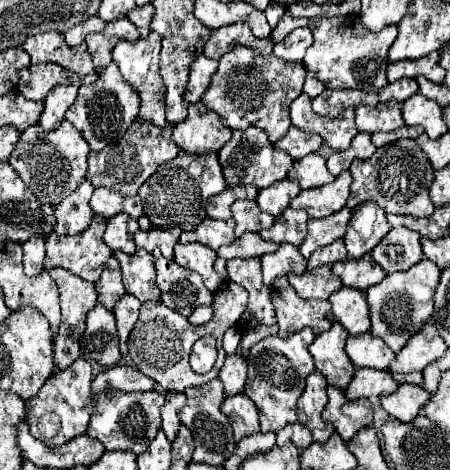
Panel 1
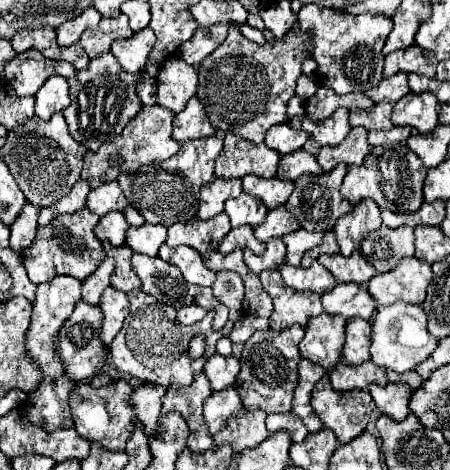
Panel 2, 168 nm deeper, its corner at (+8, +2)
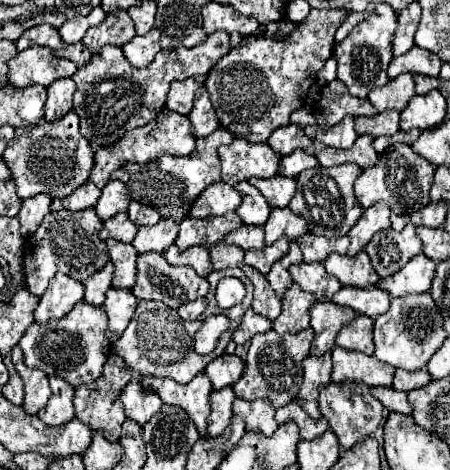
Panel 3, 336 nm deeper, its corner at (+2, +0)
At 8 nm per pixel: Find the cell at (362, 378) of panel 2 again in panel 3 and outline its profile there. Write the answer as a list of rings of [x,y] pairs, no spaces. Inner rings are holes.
[[[336,347],[332,351],[332,381],[362,381],[370,387],[382,385],[390,387],[394,377],[394,367],[378,361],[376,357],[364,355],[360,351],[346,351],[342,347]]]

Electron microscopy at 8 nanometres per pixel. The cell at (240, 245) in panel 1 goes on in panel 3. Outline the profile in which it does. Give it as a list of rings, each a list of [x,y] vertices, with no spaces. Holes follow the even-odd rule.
[[[240,225],[224,237],[226,245],[238,245],[246,249],[262,249],[264,247],[264,229],[258,225]]]

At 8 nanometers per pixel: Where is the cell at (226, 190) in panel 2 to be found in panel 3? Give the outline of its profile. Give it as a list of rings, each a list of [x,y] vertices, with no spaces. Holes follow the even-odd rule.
[[[220,181],[220,183],[208,185],[198,195],[198,201],[190,207],[188,217],[204,219],[204,217],[210,217],[210,215],[224,215],[228,211],[238,209],[240,201],[242,201],[240,193],[234,187],[230,187],[228,183]]]

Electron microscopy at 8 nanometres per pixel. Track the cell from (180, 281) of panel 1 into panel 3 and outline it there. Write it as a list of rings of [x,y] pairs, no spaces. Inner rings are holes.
[[[144,253],[138,255],[138,273],[136,273],[136,283],[130,289],[136,299],[146,299],[146,301],[162,301],[170,307],[178,307],[182,303],[194,301],[198,297],[204,297],[208,293],[208,281],[204,277],[198,277],[198,273],[190,267],[176,267],[170,265],[162,253]]]

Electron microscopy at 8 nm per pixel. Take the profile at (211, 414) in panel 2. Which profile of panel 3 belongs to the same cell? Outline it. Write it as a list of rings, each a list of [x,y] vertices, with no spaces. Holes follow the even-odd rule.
[[[224,387],[224,389],[210,393],[210,425],[208,425],[210,437],[220,437],[224,433],[226,425],[230,425],[234,399],[236,397],[234,397],[232,387]]]

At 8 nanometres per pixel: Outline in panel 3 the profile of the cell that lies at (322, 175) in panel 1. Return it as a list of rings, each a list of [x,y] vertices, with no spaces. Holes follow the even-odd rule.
[[[296,149],[294,153],[290,155],[284,155],[280,159],[280,165],[278,165],[278,175],[284,175],[284,173],[292,173],[292,175],[286,175],[286,177],[296,177],[300,171],[308,169],[308,167],[318,167],[318,161],[314,155],[302,151],[302,149]]]

